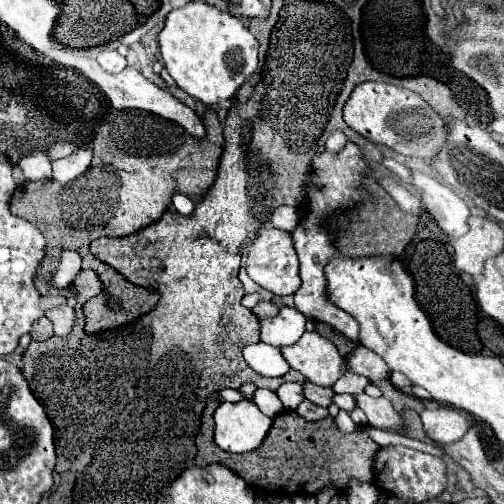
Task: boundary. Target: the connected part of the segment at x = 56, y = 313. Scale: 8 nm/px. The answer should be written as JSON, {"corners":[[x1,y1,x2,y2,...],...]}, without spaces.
{"corners":[[65,305,53,307,51,311,45,311,45,315,53,323,55,335,67,335,71,331,71,327,73,327,73,321,75,321,73,311,67,311]]}

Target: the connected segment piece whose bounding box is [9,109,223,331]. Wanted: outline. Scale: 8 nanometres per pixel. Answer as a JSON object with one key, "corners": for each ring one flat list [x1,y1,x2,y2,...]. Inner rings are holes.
{"corners":[[137,109,121,111,121,121,107,121,107,127,95,133,93,163,79,179,67,185,61,185,53,179,31,181,15,189,15,195,9,203,11,213,35,223,47,241,45,257,35,275,35,287,41,295,45,291,47,277,57,265,59,253,63,249,73,249,81,255,83,269,93,269,103,283,103,295,99,295,99,331,133,321,157,305,157,289,137,287,121,273,113,273,111,267,91,255,89,243,97,237,123,237,147,227,167,211,175,193,195,197,207,193,217,175,223,133,213,109,203,115,203,125,205,137,195,139,183,131,183,127,159,115],[109,297,119,303,119,311,113,311,107,305]]}

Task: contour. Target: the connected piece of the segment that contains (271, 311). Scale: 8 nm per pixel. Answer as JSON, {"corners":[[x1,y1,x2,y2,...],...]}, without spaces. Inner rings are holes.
{"corners":[[261,301,261,303,253,309,253,313,257,315,257,319,267,319,267,317,275,317,275,315,279,313,279,307,277,307,275,303,265,303,265,301]]}

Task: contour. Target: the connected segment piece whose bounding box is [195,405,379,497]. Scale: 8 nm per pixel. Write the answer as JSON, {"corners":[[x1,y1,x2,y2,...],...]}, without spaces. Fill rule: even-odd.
{"corners":[[209,405,203,413,203,427,197,435,196,465,206,466,221,463,235,475,247,479,247,483,267,495,317,495,325,487,333,485,343,493,351,481,373,481,373,457,379,445,369,437,369,427,357,427,353,433,341,433,335,419,329,415,321,421,305,421,295,411,283,411,273,419,273,427,263,439,261,447,251,453,231,455,213,441,213,411,217,405]]}

